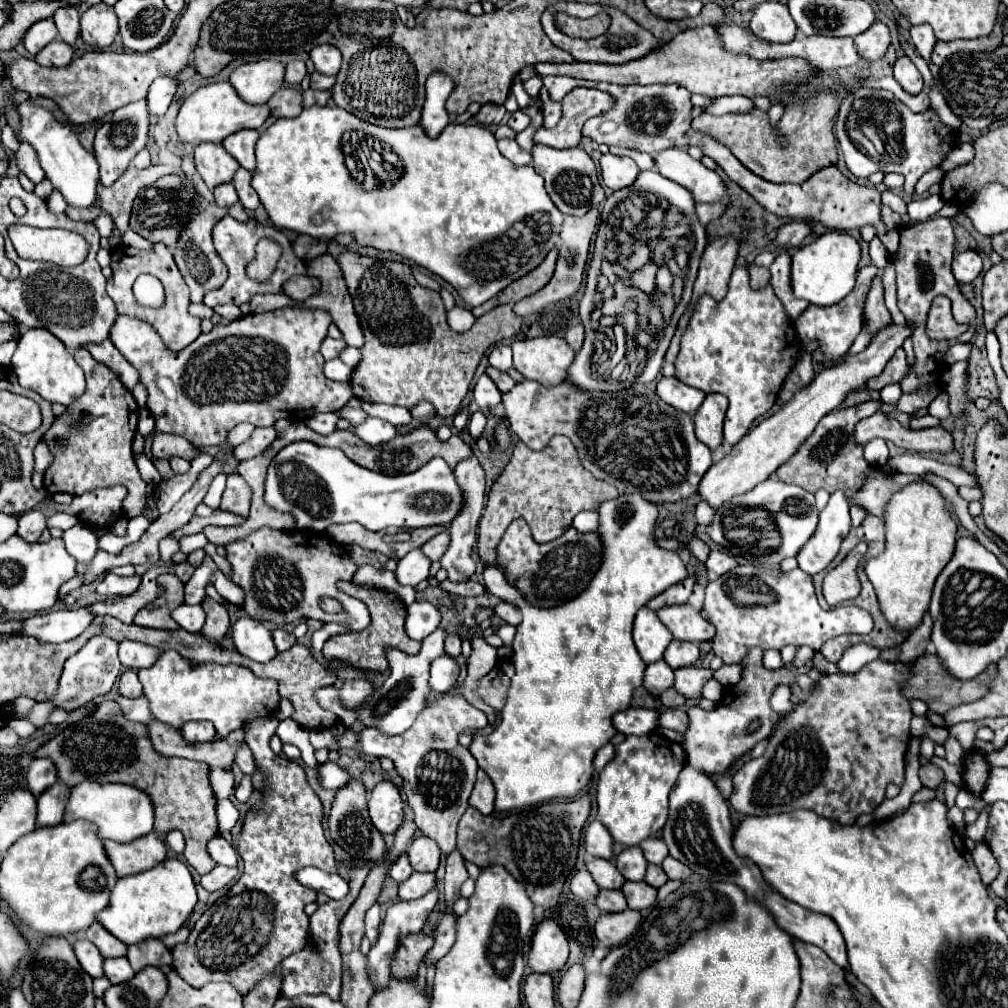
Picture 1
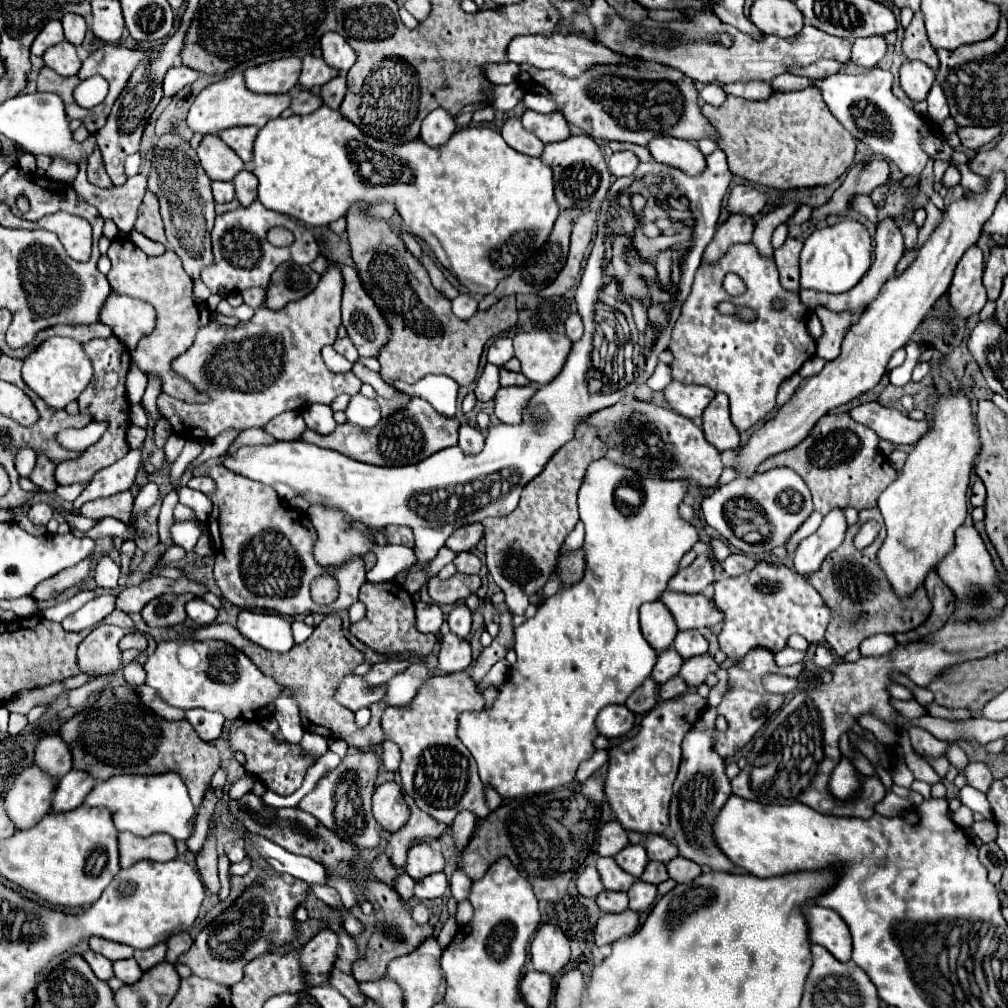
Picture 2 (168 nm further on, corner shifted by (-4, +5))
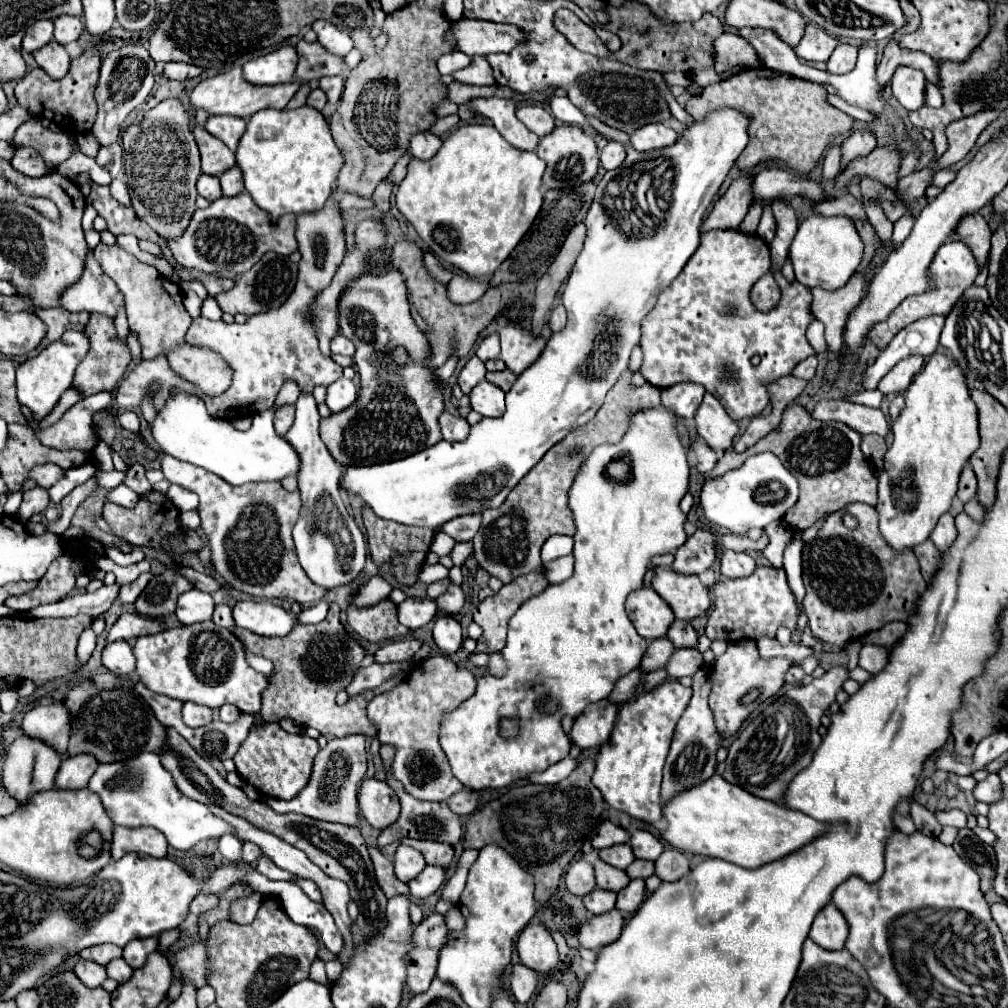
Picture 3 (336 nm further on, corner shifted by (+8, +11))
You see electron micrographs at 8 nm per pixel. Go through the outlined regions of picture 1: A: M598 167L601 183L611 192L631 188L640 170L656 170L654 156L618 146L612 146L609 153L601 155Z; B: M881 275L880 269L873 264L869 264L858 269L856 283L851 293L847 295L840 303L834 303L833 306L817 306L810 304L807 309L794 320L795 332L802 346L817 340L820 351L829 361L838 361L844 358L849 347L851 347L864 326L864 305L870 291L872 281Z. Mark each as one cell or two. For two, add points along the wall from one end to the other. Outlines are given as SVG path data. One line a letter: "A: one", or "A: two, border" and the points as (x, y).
A: two, border (609, 152), (628, 156), (640, 169)
B: one

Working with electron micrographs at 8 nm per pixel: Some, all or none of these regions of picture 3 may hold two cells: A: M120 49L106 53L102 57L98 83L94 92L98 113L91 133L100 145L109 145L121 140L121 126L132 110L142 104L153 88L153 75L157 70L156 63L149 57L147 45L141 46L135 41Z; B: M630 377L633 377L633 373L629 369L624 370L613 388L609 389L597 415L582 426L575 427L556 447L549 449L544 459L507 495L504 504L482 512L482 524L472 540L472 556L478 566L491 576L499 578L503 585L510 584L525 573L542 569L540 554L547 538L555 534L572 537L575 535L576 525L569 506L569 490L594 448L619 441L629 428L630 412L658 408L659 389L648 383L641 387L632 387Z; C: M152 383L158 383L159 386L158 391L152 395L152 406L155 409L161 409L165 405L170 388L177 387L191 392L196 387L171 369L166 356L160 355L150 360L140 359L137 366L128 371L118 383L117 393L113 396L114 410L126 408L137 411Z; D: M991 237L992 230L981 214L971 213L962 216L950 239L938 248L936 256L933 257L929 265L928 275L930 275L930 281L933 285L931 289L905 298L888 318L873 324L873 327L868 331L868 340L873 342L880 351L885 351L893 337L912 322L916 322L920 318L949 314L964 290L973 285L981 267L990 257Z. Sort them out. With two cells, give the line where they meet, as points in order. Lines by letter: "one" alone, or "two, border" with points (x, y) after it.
A: one
B: one
C: one
D: two, border (949, 240), (962, 241), (980, 267)

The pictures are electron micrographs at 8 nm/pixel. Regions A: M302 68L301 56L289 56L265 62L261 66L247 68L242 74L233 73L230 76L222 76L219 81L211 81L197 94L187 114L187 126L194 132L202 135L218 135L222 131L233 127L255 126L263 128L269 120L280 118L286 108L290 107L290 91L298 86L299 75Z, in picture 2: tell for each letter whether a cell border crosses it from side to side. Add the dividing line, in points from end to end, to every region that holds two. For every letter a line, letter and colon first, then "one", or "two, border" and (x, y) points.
A: two, border (243, 73), (244, 83), (252, 91), (274, 94), (289, 93)

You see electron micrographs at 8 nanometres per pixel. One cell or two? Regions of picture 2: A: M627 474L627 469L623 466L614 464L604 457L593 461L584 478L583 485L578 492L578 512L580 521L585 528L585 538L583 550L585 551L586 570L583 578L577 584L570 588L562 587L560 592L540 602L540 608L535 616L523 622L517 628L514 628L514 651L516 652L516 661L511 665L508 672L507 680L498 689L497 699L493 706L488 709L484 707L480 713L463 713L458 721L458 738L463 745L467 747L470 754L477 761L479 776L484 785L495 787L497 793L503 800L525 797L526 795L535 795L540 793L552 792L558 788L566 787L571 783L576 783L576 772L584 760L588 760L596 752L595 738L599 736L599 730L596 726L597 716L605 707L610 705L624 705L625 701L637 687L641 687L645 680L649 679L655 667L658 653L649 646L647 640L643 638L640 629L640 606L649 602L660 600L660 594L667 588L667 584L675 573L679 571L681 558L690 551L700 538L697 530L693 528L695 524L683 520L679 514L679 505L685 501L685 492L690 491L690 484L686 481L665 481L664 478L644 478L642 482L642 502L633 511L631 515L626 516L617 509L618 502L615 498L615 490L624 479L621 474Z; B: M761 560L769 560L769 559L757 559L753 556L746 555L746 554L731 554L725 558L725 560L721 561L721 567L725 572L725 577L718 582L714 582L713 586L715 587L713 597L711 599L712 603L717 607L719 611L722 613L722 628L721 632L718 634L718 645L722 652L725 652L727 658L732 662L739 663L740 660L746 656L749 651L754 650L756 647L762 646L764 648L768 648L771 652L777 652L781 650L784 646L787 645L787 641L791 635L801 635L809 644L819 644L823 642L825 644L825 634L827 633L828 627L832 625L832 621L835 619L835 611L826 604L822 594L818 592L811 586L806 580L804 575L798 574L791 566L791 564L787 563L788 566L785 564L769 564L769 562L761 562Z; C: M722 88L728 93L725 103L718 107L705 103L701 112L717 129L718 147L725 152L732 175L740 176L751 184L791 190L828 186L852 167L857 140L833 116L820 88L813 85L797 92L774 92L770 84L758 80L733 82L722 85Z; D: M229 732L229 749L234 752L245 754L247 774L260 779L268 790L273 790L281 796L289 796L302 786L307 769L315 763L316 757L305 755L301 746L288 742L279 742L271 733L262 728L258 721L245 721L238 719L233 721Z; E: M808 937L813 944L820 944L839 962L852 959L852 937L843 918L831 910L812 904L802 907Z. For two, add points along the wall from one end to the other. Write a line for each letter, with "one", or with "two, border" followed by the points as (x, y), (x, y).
A: one
B: two, border (757, 559), (749, 570), (736, 575), (725, 576)
C: two, border (774, 92), (766, 99), (728, 95)
D: one
E: one

